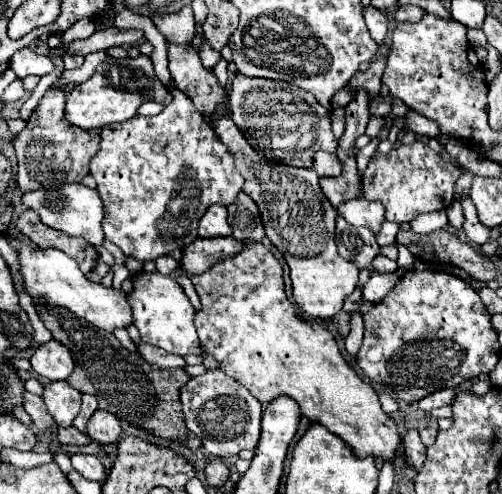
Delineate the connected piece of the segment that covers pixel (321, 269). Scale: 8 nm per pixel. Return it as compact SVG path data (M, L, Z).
M230 117L212 121L212 127L220 141L236 157L236 167L246 179L244 191L258 203L266 237L278 247L278 251L284 253L284 259L290 267L296 305L316 319L332 319L342 311L344 299L356 289L358 267L342 259L336 251L336 211L324 197L316 171L286 167L264 159L248 145Z

